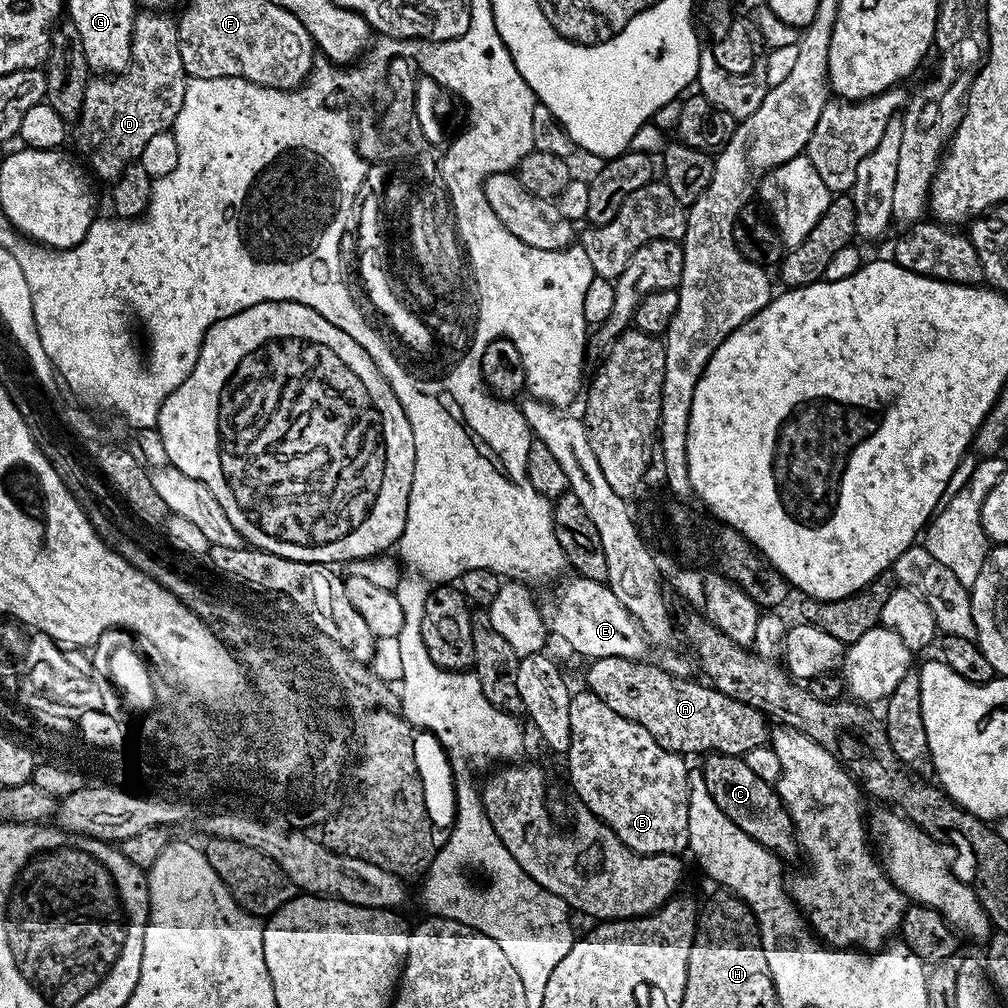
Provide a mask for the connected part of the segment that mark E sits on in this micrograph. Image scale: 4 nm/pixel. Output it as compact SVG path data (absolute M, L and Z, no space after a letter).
M576 576L565 586L560 592L560 597L556 600L556 606L550 614L550 628L553 635L561 636L574 651L580 656L588 656L592 660L598 658L606 658L607 656L617 656L618 658L626 658L627 660L643 661L644 656L650 649L650 641L644 635L642 629L636 625L636 620L628 611L626 606L622 606L622 602L618 602L618 598L614 598L614 594L609 590L607 583L598 580L587 580L585 576Z

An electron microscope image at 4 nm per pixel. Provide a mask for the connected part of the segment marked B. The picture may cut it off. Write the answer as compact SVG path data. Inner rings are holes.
M587 690L573 691L570 702L570 746L566 753L568 776L579 803L589 808L627 848L647 856L670 852L680 854L688 847L688 776L684 772L685 757L668 752L640 724L614 714L598 694Z

